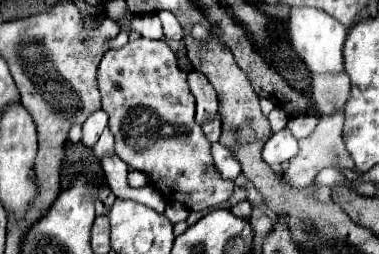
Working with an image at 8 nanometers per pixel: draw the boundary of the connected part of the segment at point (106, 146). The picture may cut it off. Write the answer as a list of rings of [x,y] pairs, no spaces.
[[[105,128],[105,132],[101,134],[99,142],[95,144],[93,152],[95,152],[95,156],[97,156],[97,158],[101,158],[105,152],[113,152],[113,134],[111,134],[111,130],[109,130],[109,128]]]

